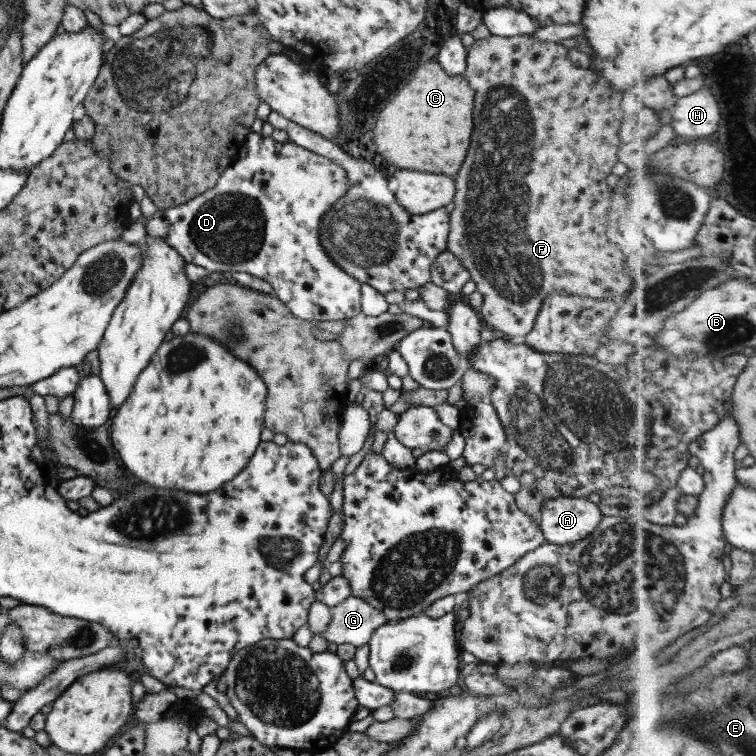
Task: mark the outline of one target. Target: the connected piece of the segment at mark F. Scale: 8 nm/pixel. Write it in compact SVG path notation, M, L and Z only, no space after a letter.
M490 35L488 38L474 40L471 47L466 49L466 67L462 76L474 92L473 126L465 160L453 176L454 195L447 211L449 230L446 250L460 260L470 274L470 280L475 283L476 291L482 296L481 306L477 310L483 325L498 330L508 339L525 337L530 332L541 310L542 300L549 293L559 291L572 297L609 298L627 293L625 290L630 288L633 279L624 265L626 239L617 232L614 216L617 194L612 185L615 173L624 164L628 153L620 142L618 130L629 102L621 92L609 87L596 72L574 66L566 57L568 49L560 45L560 41L537 40L530 35Z

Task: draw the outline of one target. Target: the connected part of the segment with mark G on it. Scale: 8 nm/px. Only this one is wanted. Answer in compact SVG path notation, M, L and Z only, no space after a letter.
M349 595L332 606L332 617L321 637L333 644L349 643L353 646L365 644L371 633L387 622L379 610L369 606L362 598Z

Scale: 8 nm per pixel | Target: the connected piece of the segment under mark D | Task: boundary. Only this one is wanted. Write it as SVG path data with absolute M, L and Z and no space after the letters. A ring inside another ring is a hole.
M250 131L245 137L239 158L226 169L223 169L223 172L217 177L215 184L210 189L194 196L192 199L187 199L183 204L168 209L156 209L154 215L148 218L140 215L137 220L143 223L146 234L162 238L163 242L166 242L177 251L177 254L183 258L185 263L189 262L189 264L202 266L208 272L225 274L237 271L246 272L251 274L252 277L264 280L271 286L272 295L283 302L283 305L291 312L291 315L294 315L296 318L303 321L347 321L360 312L360 282L357 282L338 266L335 266L335 263L330 259L330 255L326 254L326 251L322 249L322 243L319 242L320 238L318 238L318 228L321 227L323 214L333 206L339 197L346 193L346 190L345 171L342 169L342 166L335 164L330 158L319 156L288 141L276 142L270 136L262 136L261 133L257 134Z

